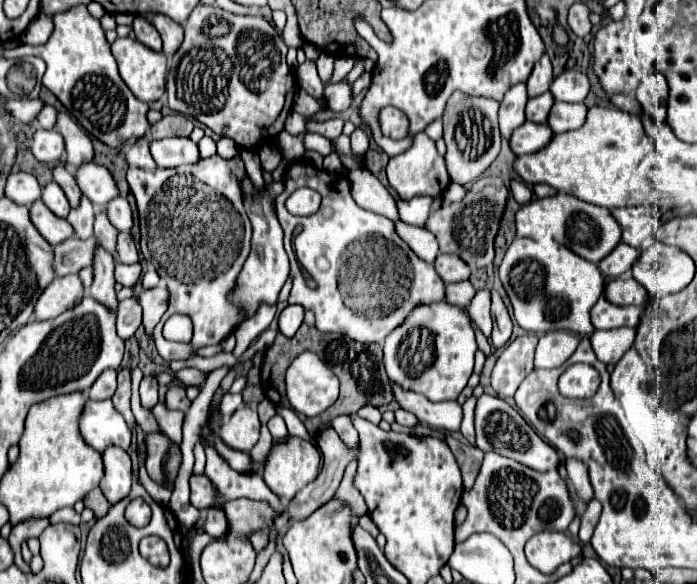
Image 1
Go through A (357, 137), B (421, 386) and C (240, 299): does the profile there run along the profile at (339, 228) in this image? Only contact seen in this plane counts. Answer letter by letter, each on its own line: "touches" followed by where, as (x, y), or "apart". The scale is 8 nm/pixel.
A: apart
B: touches (408, 315)
C: touches (276, 200)

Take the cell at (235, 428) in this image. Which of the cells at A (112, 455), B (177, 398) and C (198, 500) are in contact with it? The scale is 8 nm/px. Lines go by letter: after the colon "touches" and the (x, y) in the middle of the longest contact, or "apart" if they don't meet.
A: apart
B: apart
C: apart

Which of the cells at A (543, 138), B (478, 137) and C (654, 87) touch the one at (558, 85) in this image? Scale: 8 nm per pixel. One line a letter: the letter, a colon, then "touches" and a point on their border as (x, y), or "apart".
A: apart
B: apart
C: apart

